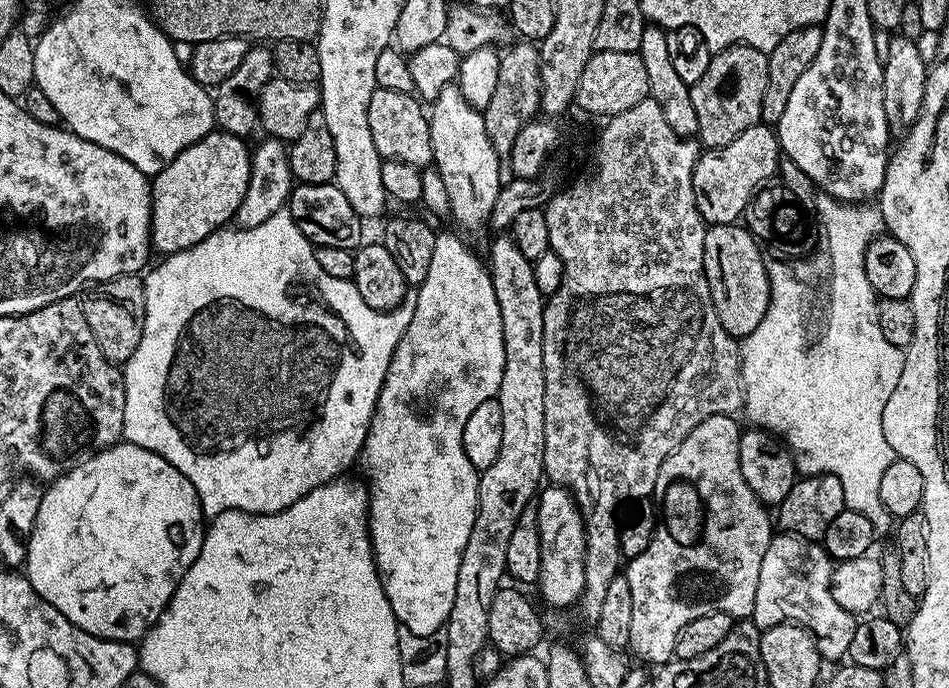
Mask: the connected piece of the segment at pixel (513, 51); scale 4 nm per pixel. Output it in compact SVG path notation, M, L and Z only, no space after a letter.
M532 42L516 43L520 44L503 49L494 95L490 97L490 106L482 110L486 138L490 138L490 146L494 146L494 154L498 154L502 162L510 158L510 150L514 150L518 130L522 130L540 112L540 49Z

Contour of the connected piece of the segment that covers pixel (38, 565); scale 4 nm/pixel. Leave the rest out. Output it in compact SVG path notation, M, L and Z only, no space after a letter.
M127 442L111 444L110 447L101 448L99 452L91 453L87 458L81 459L70 471L57 480L51 481L43 489L38 506L38 518L34 522L34 530L28 539L26 575L30 586L34 586L36 593L42 598L46 598L46 602L50 602L50 606L59 610L67 620L74 622L74 626L94 634L99 640L139 642L144 639L144 635L152 629L156 619L164 612L178 582L182 582L182 578L186 574L186 570L190 570L194 558L198 558L198 554L202 550L205 531L206 517L198 494L194 490L190 478L186 478L186 474L182 474L182 470L178 470L178 466L170 466L170 462L166 462L166 458L162 458L158 454L154 454L154 450L146 450L142 446L134 446Z

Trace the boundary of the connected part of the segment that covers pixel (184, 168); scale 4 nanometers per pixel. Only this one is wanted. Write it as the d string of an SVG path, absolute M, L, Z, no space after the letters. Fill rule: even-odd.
M213 130L198 142L186 146L168 163L157 176L151 177L152 186L152 242L151 247L160 254L181 252L198 242L202 242L210 234L219 232L235 217L242 206L242 198L246 198L246 186L250 186L250 170L252 169L252 152L247 148L245 137L235 136L229 132Z

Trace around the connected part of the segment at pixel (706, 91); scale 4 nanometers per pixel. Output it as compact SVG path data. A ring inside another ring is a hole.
M731 44L715 53L706 66L706 74L690 85L694 98L694 111L698 113L696 136L704 148L730 146L742 130L761 123L762 94L766 94L768 53L745 44Z

